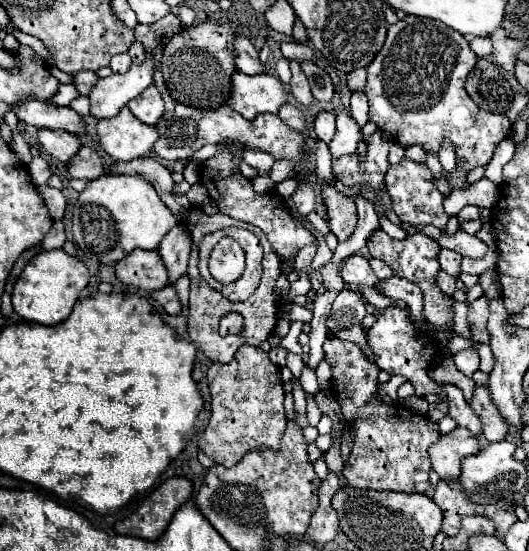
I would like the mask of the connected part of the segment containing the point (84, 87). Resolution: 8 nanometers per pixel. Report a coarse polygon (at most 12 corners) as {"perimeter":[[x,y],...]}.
{"perimeter":[[75,72],[73,86],[87,96],[91,92],[97,74]]}

